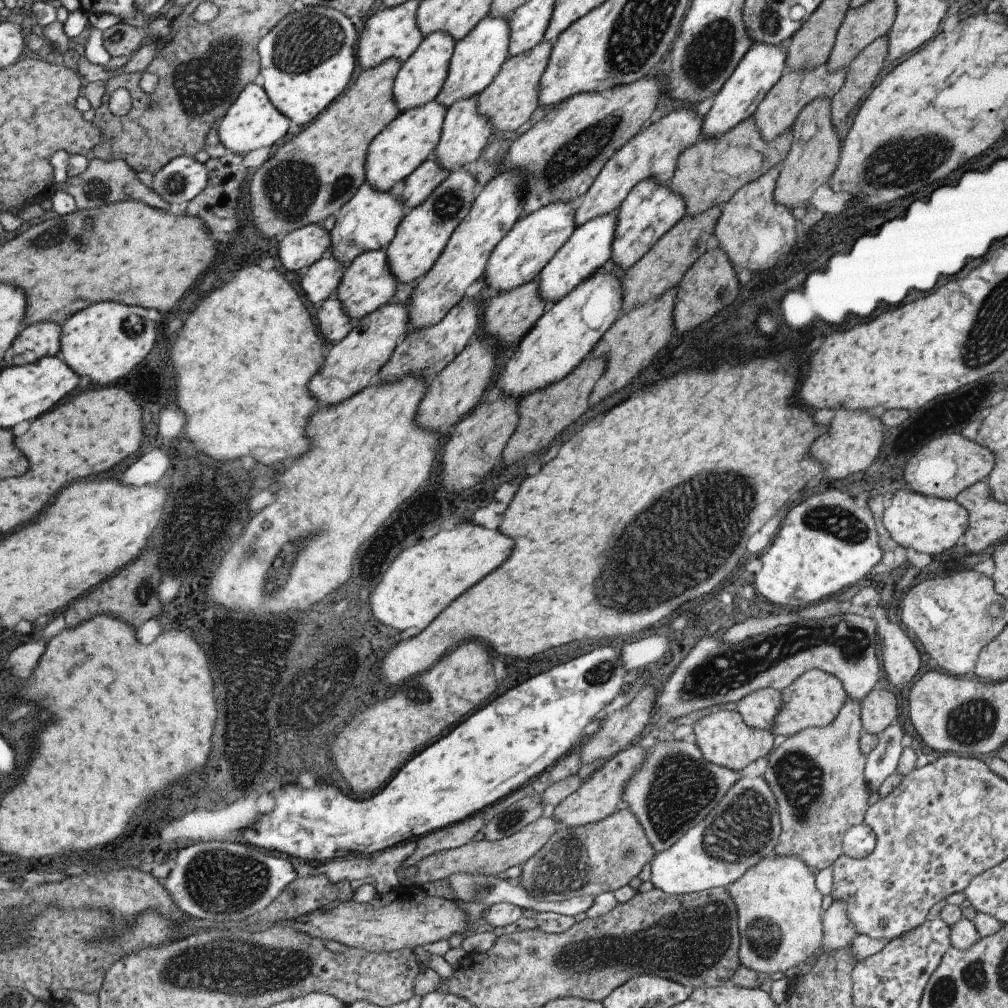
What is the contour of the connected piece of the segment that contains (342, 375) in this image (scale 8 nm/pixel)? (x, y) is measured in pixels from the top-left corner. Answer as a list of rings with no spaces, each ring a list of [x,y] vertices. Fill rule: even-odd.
[[[406,302],[397,305],[387,303],[353,322],[349,332],[337,344],[328,347],[318,371],[307,381],[307,390],[316,400],[317,406],[329,407],[341,403],[375,382],[380,368],[407,334],[407,330]]]

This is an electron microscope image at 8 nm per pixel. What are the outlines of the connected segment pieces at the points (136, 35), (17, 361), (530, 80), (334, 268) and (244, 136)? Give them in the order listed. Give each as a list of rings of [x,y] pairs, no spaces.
[[[119,22],[102,30],[102,45],[111,57],[129,55],[143,38],[145,30]]]
[[[33,324],[18,332],[6,350],[6,360],[11,365],[24,365],[41,357],[59,355],[59,326]]]
[[[540,41],[533,48],[514,57],[507,56],[493,80],[475,96],[477,114],[484,115],[492,130],[508,133],[523,124],[535,108],[538,80],[547,64],[552,42]]]
[[[329,254],[323,255],[303,271],[300,284],[305,298],[311,304],[319,304],[329,298],[339,284],[344,266]]]
[[[258,82],[246,84],[243,90],[239,92],[236,99],[227,108],[223,118],[214,127],[226,151],[231,153],[247,153],[255,148],[271,146],[277,140],[286,139],[288,118],[285,118],[267,98],[265,91],[260,87]]]

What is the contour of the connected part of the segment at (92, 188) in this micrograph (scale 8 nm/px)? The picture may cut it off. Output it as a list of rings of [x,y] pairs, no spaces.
[[[93,157],[80,175],[67,177],[65,193],[73,198],[78,209],[92,209],[119,201],[132,200],[138,203],[155,206],[157,210],[169,211],[170,204],[162,201],[150,188],[145,187],[124,160],[104,161]]]

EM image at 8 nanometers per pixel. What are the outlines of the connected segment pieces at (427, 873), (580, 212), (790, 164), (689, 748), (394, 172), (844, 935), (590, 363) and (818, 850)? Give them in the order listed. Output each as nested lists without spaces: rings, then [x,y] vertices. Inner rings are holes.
[[[545,813],[511,836],[496,841],[488,841],[487,839],[469,841],[460,847],[433,853],[419,862],[417,877],[412,883],[412,886],[421,888],[423,883],[435,882],[436,880],[443,881],[443,879],[459,873],[496,876],[496,874],[507,870],[510,866],[521,866],[549,840],[551,834],[561,828],[565,827]]]
[[[684,106],[668,113],[615,151],[574,206],[574,226],[580,227],[588,220],[615,212],[628,192],[643,179],[653,179],[659,185],[666,185],[673,174],[678,156],[700,136],[702,119],[695,118],[695,112],[691,106]]]
[[[815,99],[806,104],[790,128],[790,149],[779,166],[773,202],[791,212],[803,212],[803,208],[811,210],[807,198],[815,192],[818,185],[828,182],[837,166],[841,145],[830,119],[830,100]]]
[[[666,737],[662,739],[647,748],[640,767],[626,780],[620,796],[622,806],[633,813],[657,853],[675,844],[684,832],[699,824],[725,796],[727,789],[741,778],[738,771],[707,762],[692,738],[672,742]]]
[[[435,100],[399,113],[369,143],[364,156],[364,182],[378,193],[397,188],[423,161],[431,157],[440,137],[446,110]]]
[[[837,899],[822,913],[822,950],[834,951],[844,947],[856,936],[848,919],[846,906]]]
[[[587,356],[579,363],[571,373],[563,377],[558,383],[553,383],[541,391],[535,391],[518,400],[516,413],[518,423],[509,442],[501,454],[501,464],[511,466],[525,456],[537,454],[541,448],[545,448],[563,428],[567,428],[571,422],[575,422],[585,410],[587,410],[587,398],[592,388],[604,371],[604,359],[591,359]],[[531,436],[531,440],[529,440]]]
[[[847,697],[844,700],[843,706],[841,706],[838,715],[824,727],[809,727],[796,732],[794,735],[786,737],[786,740],[776,746],[775,749],[771,750],[768,754],[768,764],[762,777],[771,789],[773,796],[776,800],[778,817],[780,820],[780,833],[776,847],[774,848],[773,854],[777,856],[783,856],[787,853],[795,853],[800,859],[804,860],[807,867],[822,869],[832,864],[832,862],[839,858],[841,855],[841,838],[848,828],[851,826],[857,826],[861,824],[864,819],[865,811],[867,810],[867,798],[870,795],[868,792],[868,786],[864,777],[864,754],[859,750],[858,740],[862,735],[862,726],[860,725],[860,703],[852,698]]]

